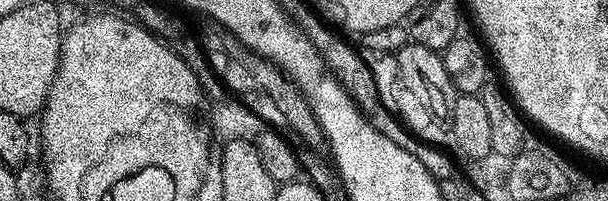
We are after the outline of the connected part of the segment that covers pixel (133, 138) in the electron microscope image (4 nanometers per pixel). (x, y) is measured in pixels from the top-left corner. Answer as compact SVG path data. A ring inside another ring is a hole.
M92 16L84 20L72 33L65 35L60 50L60 65L50 88L48 100L44 104L42 119L44 119L44 160L48 163L46 180L115 180L116 176L124 179L124 172L135 174L132 168L142 170L140 160L144 160L144 148L156 148L156 116L136 116L136 108L196 108L196 100L206 100L206 92L200 89L197 73L183 58L161 37L149 32L143 24L135 19L123 20L120 16ZM72 132L76 132L76 140L84 144L84 152L68 152L68 140L72 140Z

